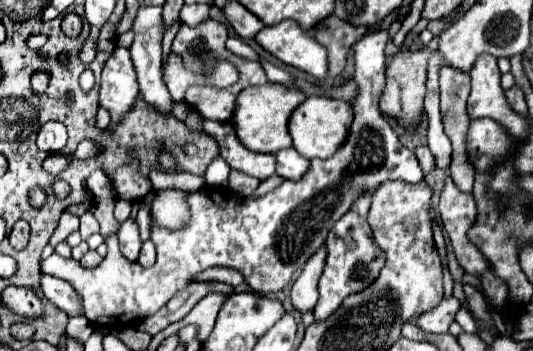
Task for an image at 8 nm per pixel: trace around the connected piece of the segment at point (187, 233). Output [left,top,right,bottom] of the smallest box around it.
[39,30,423,326]

